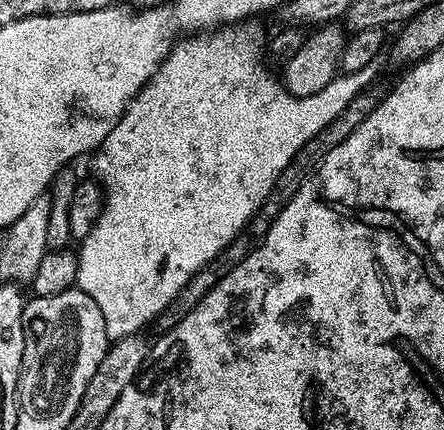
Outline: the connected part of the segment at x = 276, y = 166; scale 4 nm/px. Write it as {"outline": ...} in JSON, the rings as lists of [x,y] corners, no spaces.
{"outline":[[[237,23],[232,27],[202,31],[178,40],[153,77],[137,92],[137,96],[125,109],[119,123],[115,123],[107,139],[103,139],[103,143],[97,146],[92,154],[94,173],[92,176],[103,190],[105,205],[101,208],[101,214],[93,230],[80,242],[81,249],[79,248],[77,253],[76,288],[83,290],[91,299],[95,299],[95,307],[99,307],[99,311],[103,313],[103,323],[107,327],[110,342],[118,341],[121,337],[129,337],[132,333],[141,333],[148,321],[149,324],[156,322],[157,316],[184,291],[189,280],[204,265],[211,264],[215,258],[221,256],[235,238],[246,232],[249,221],[267,199],[271,187],[275,187],[275,179],[283,175],[283,167],[287,167],[287,163],[295,159],[297,152],[311,139],[315,139],[315,135],[319,135],[319,131],[323,131],[323,127],[327,127],[327,123],[331,123],[331,119],[335,119],[335,115],[339,115],[339,111],[343,111],[343,107],[347,107],[347,103],[355,99],[355,95],[366,92],[381,69],[382,62],[376,59],[359,68],[359,71],[334,77],[332,83],[315,95],[296,97],[289,93],[278,78],[277,81],[273,78],[274,70],[263,60],[263,41],[260,41],[247,26],[245,23]]]}

